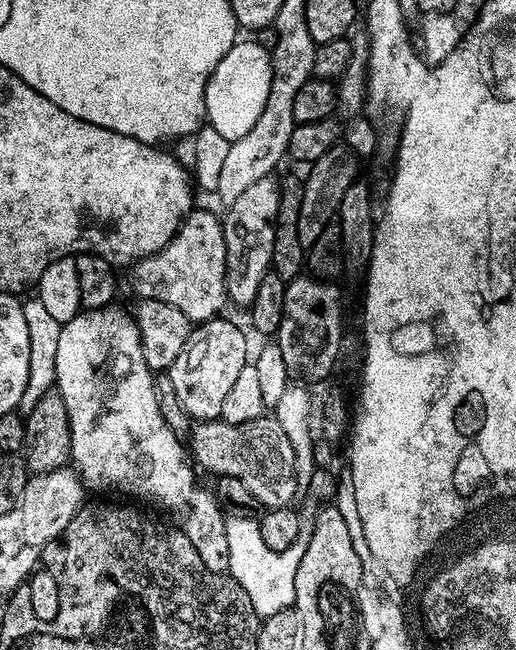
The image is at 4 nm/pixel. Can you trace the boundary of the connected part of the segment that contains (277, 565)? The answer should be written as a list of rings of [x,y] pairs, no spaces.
[[[299,509],[300,533],[290,546],[281,552],[270,550],[266,542],[262,542],[259,519],[250,517],[234,517],[225,515],[226,539],[230,545],[230,566],[227,575],[232,576],[246,590],[250,598],[250,606],[254,606],[257,616],[263,618],[270,614],[278,614],[278,610],[286,610],[296,603],[296,575],[298,562],[302,562],[302,554],[306,554],[308,543],[312,537],[313,509]]]

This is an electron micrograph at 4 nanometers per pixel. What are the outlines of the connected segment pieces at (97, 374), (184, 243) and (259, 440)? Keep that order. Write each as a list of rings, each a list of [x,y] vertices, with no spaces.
[[[116,307],[81,311],[66,325],[59,339],[55,385],[69,415],[71,463],[89,489],[137,496],[160,508],[187,509],[193,499],[193,461],[182,440],[162,418],[156,395],[156,377],[148,362],[141,327],[133,317],[131,320]]]
[[[193,211],[180,225],[175,238],[161,252],[137,260],[134,271],[136,271],[137,297],[146,300],[164,300],[170,306],[178,306],[178,310],[182,310],[182,314],[186,314],[186,318],[193,322],[219,317],[228,300],[228,251],[221,217],[215,216],[212,212]]]
[[[265,414],[254,418],[250,422],[241,424],[227,424],[225,420],[206,420],[191,425],[190,456],[197,465],[200,464],[208,472],[216,472],[217,477],[233,476],[242,482],[246,489],[257,499],[265,509],[287,508],[296,496],[296,455],[294,446],[290,446],[290,438],[286,438],[286,430],[282,430],[282,422],[276,420],[275,415]]]

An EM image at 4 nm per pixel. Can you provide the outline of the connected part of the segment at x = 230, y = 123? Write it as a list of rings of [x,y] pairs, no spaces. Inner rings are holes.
[[[237,39],[232,49],[218,62],[212,71],[204,91],[204,114],[207,123],[229,142],[244,137],[254,122],[266,110],[266,98],[270,98],[272,81],[272,53],[258,44],[256,39]]]

